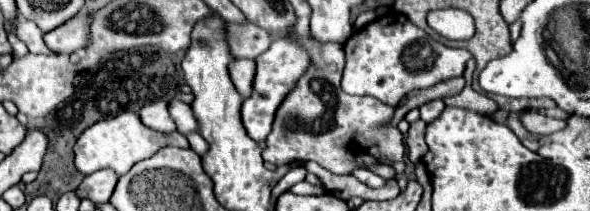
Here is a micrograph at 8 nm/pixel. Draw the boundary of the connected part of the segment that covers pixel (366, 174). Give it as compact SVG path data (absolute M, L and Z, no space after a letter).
M356 169L352 171L352 175L359 179L361 182L373 188L382 187L387 182L387 180L367 169Z

